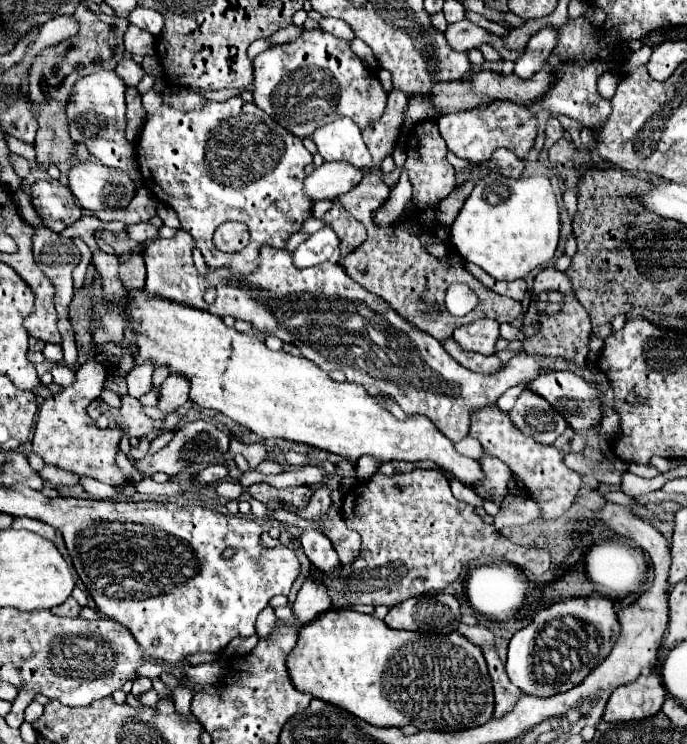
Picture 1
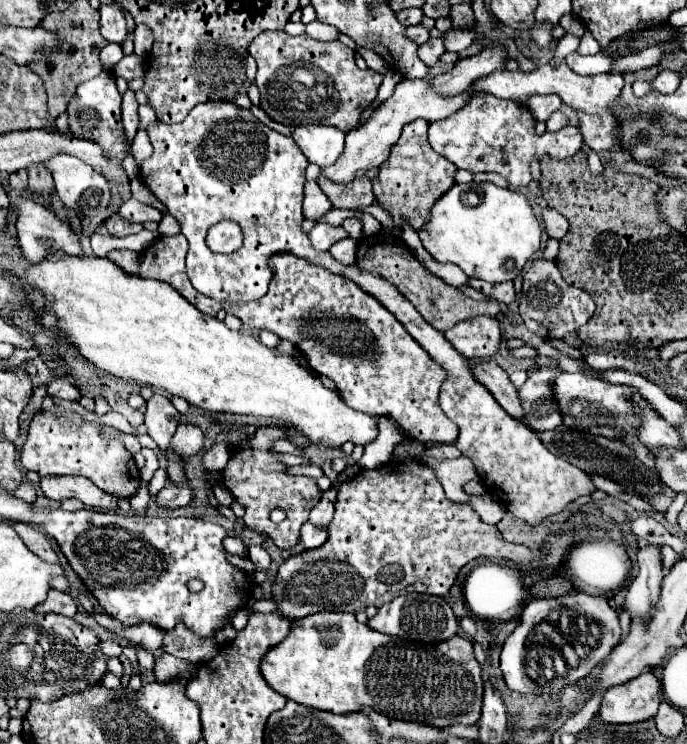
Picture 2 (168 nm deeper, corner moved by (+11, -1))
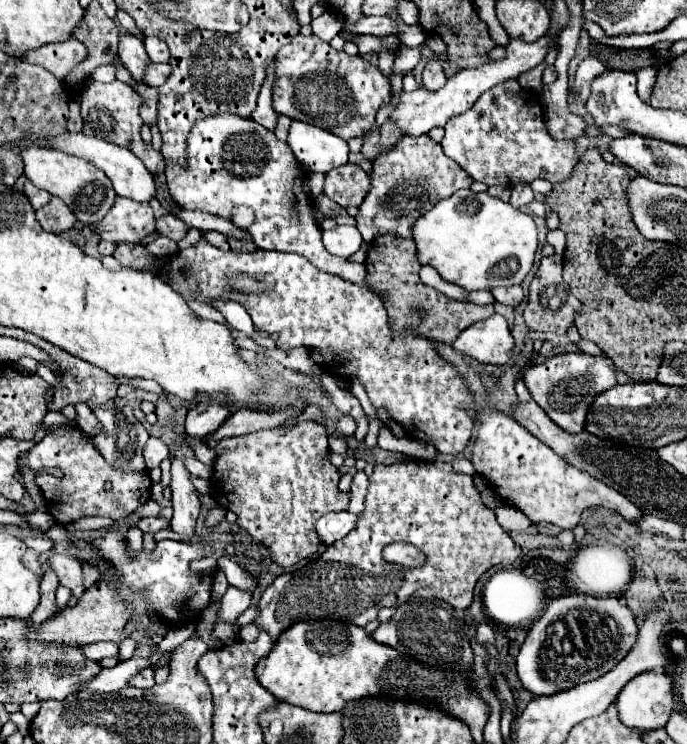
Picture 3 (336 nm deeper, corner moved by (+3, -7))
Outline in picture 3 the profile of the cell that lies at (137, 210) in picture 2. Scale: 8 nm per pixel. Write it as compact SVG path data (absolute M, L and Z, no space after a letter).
M166 214L166 216L162 216L162 218L156 220L156 230L158 230L162 236L172 238L172 240L178 242L178 240L182 240L182 238L186 236L188 226L186 226L180 218L176 218L174 214Z

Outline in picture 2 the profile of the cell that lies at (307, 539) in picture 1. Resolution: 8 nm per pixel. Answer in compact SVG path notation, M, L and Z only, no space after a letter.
M304 524L302 530L300 530L300 544L304 546L304 550L314 550L314 548L320 548L328 538L328 532L326 530L320 530L312 524Z

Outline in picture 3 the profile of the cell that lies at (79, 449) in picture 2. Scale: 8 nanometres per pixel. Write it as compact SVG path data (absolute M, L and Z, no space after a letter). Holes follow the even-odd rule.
M78 428L48 430L46 436L24 454L20 464L36 472L34 482L40 486L46 508L56 524L70 524L88 516L124 520L140 504L150 500L150 476L146 472L124 474L120 470L112 470L112 466L108 466L108 462L104 462L104 458L100 458L100 452L92 446L90 436ZM106 482L112 484L110 492L104 490Z

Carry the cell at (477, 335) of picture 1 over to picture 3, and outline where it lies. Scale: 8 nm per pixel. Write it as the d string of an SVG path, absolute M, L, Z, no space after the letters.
M494 314L466 328L452 348L484 364L506 364L514 350L514 338L506 318Z

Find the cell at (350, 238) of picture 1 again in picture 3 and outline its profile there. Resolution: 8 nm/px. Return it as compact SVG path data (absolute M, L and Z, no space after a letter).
M428 134L424 136L404 136L400 140L400 144L396 144L392 150L378 154L378 158L374 160L372 172L370 172L370 190L368 196L362 200L360 208L358 208L358 230L364 238L364 242L372 242L372 238L380 236L380 234L396 234L400 238L412 238L412 226L414 222L428 212L438 200L452 196L454 192L458 192L460 188L470 188L474 180L460 170L460 166L456 162L452 162L444 152L442 146L436 144Z

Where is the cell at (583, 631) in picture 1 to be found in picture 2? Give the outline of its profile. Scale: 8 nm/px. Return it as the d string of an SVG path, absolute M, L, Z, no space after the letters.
M576 592L560 598L530 600L520 624L502 646L500 670L510 690L528 698L552 696L588 676L594 664L610 654L618 638L618 614L606 598Z

